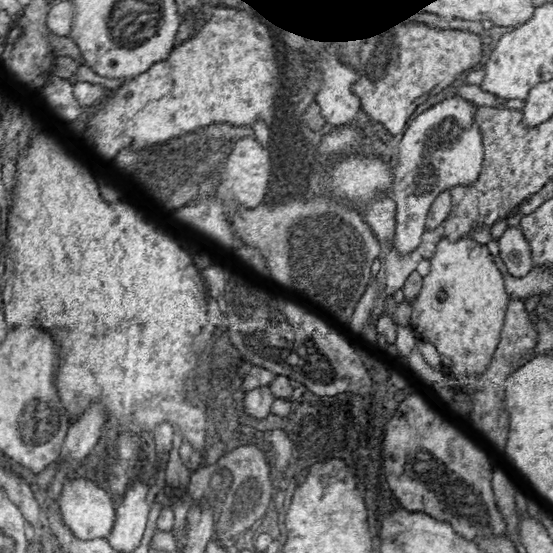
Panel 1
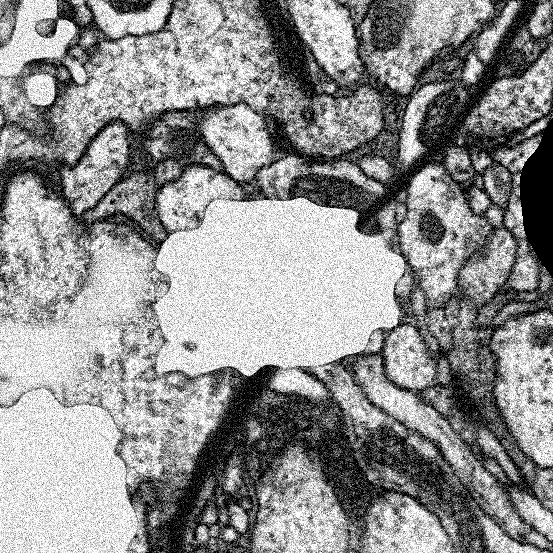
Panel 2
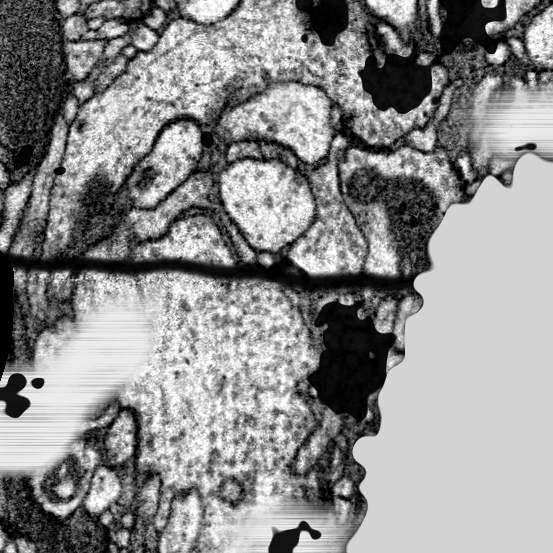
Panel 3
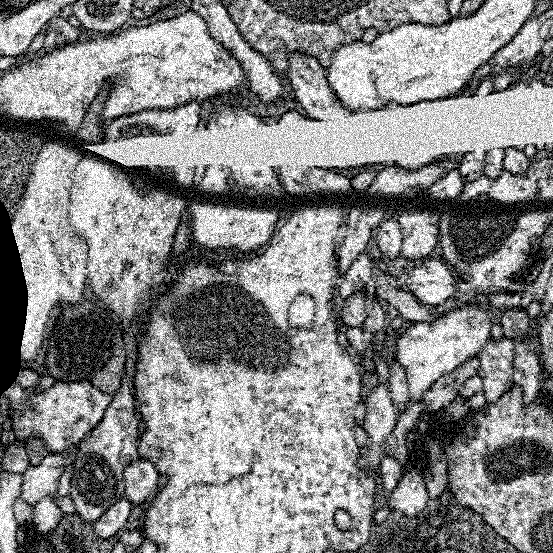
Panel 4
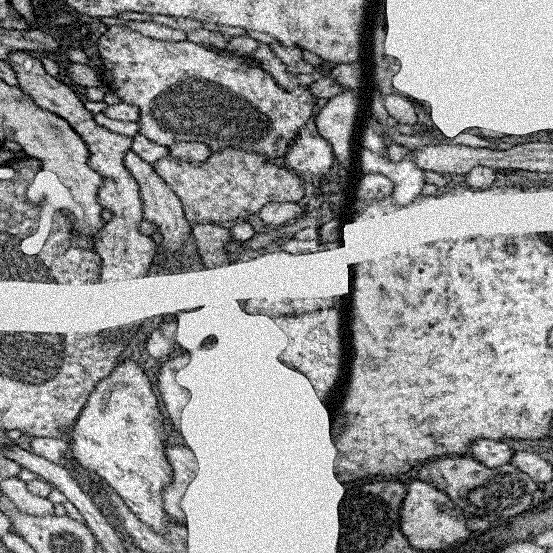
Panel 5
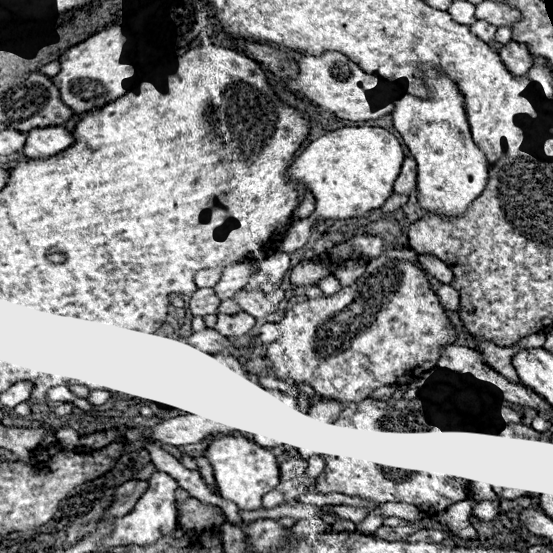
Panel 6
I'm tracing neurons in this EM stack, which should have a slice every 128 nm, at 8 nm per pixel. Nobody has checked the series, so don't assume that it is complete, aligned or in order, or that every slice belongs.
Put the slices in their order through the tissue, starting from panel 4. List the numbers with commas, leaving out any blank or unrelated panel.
4, 5, 6, 3, 2, 1

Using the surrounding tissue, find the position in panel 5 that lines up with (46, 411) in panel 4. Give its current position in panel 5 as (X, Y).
(438, 548)

